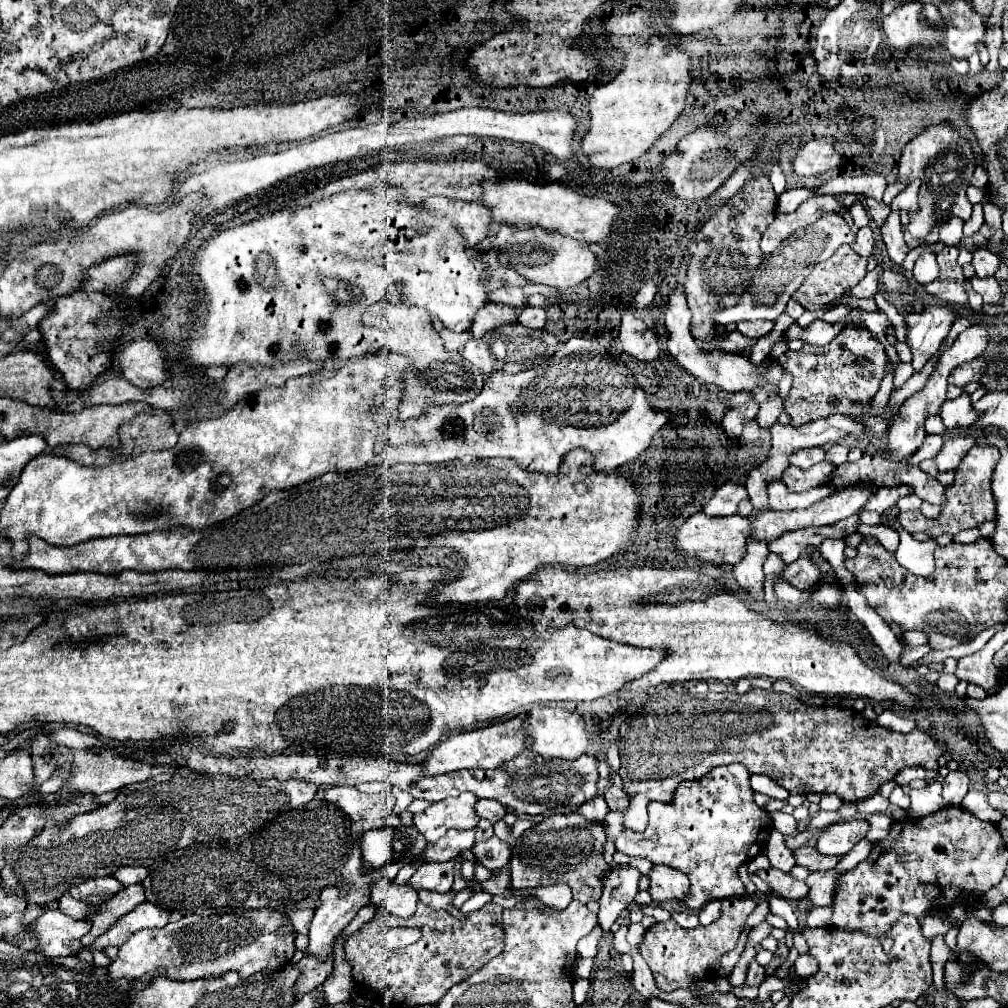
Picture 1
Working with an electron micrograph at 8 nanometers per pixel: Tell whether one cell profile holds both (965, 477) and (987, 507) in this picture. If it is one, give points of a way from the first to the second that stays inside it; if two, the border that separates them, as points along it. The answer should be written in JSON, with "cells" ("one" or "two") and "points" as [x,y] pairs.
{"cells":"one","points":[[977,484],[985,504]]}

